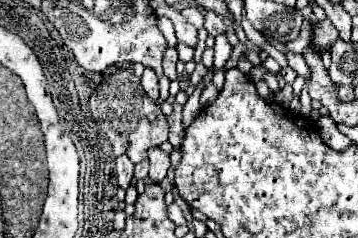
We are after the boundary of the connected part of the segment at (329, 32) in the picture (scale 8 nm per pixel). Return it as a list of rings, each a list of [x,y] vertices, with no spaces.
[[[324,18],[324,20],[316,20],[314,24],[312,24],[312,44],[310,44],[310,48],[314,48],[318,54],[324,54],[324,52],[328,52],[330,50],[330,46],[336,42],[336,38],[338,38],[338,32],[336,32],[336,28],[330,24],[330,20],[328,18]]]

